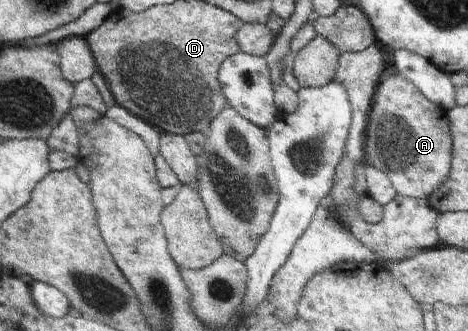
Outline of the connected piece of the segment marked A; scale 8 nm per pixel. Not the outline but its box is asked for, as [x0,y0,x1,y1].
[365,75,452,200]

